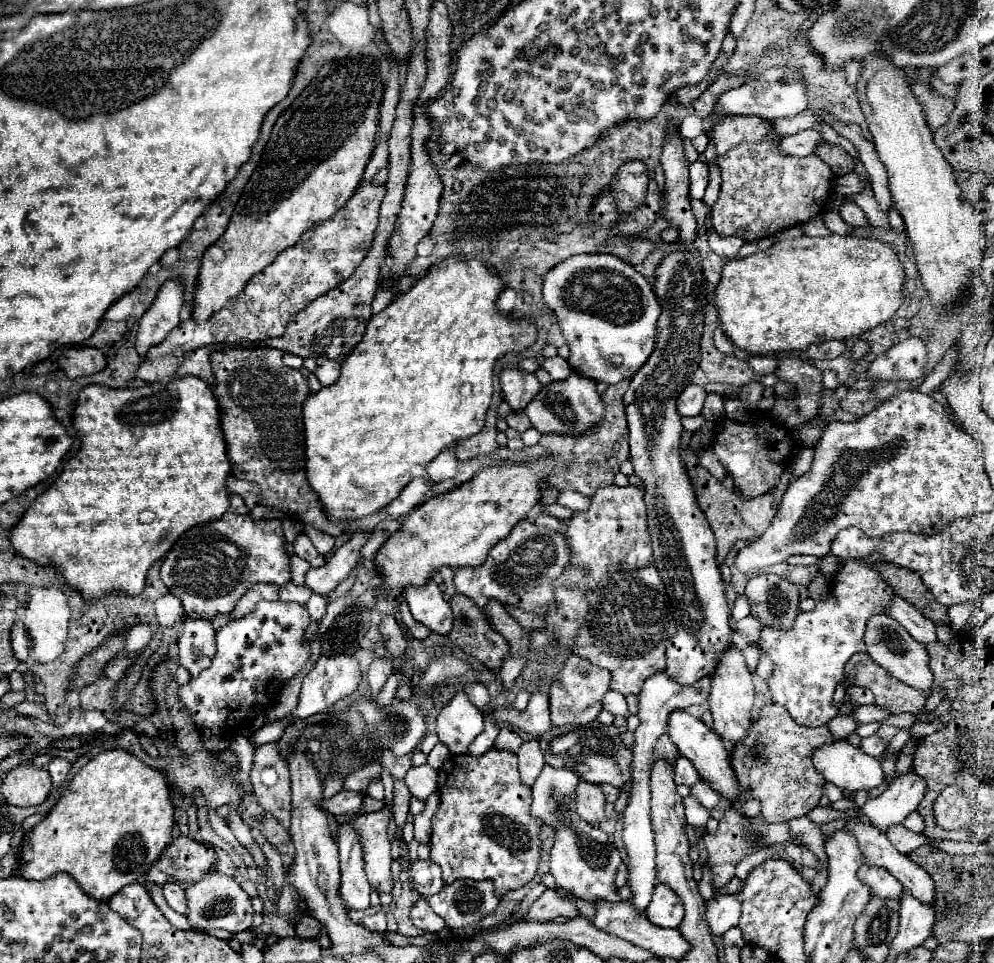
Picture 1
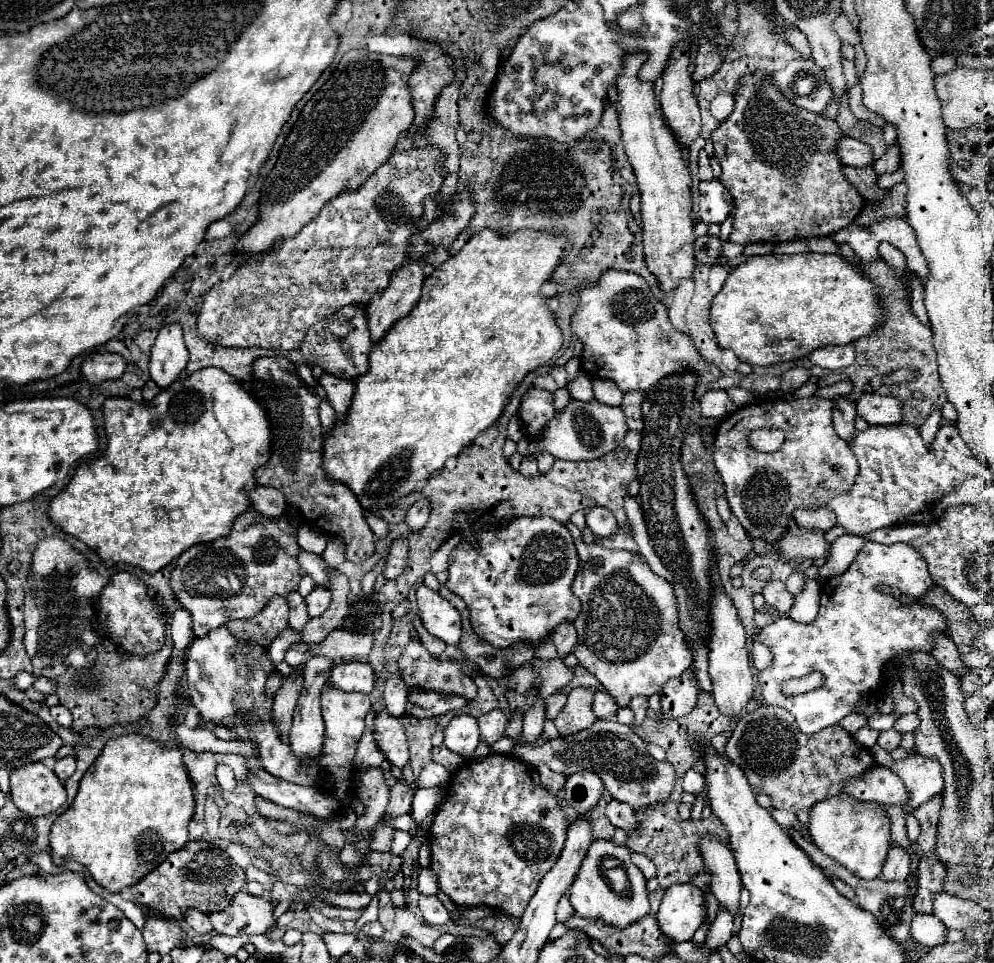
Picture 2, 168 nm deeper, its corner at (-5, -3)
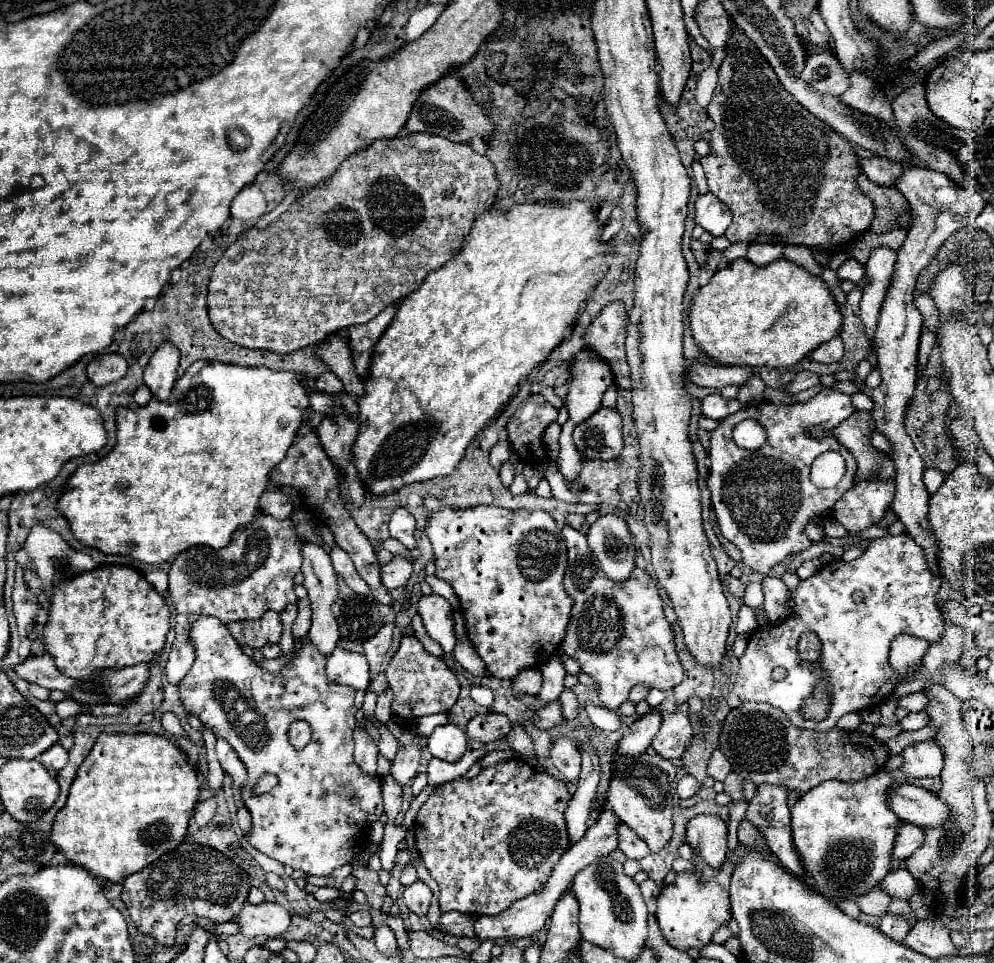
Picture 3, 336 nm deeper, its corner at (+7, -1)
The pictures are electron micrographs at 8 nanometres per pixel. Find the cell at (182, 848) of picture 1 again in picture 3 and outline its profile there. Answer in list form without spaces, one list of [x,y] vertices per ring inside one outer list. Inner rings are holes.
[[[182,842],[154,864],[128,876],[122,884],[120,896],[138,930],[150,934],[164,946],[172,946],[176,924],[184,916],[196,914],[206,916],[216,924],[228,922],[228,918],[236,916],[246,902],[248,888],[248,876],[232,858],[226,858],[210,846]]]

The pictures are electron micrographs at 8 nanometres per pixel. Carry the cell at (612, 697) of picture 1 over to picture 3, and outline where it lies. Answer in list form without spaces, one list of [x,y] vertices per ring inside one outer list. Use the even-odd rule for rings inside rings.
[[[566,688],[566,690],[560,694],[560,702],[562,702],[564,716],[566,716],[568,720],[576,720],[576,718],[580,716],[580,708],[582,708],[582,706],[580,706],[576,694],[574,694],[570,688]]]

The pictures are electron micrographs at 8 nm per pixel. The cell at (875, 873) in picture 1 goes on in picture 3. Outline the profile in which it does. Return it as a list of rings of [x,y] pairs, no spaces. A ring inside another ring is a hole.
[[[902,824],[902,828],[898,830],[898,836],[894,840],[894,852],[892,852],[892,860],[902,862],[906,860],[924,840],[924,834],[920,828],[916,828],[914,824]]]

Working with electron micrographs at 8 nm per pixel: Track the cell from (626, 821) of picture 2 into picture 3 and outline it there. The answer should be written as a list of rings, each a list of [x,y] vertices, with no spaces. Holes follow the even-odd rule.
[[[624,822],[618,824],[618,842],[620,842],[618,848],[626,854],[626,858],[640,860],[640,858],[644,858],[644,856],[650,854],[648,844],[634,830],[630,830]]]

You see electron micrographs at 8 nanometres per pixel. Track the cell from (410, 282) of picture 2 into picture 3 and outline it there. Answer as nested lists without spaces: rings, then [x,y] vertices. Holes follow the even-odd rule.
[[[390,304],[390,308],[382,310],[374,320],[366,322],[366,324],[354,324],[348,328],[350,334],[350,344],[352,344],[352,356],[354,356],[354,366],[356,372],[360,376],[366,376],[366,370],[370,366],[370,356],[372,350],[378,342],[378,338],[382,336],[382,332],[388,328],[388,324],[392,322],[396,314],[396,306]]]

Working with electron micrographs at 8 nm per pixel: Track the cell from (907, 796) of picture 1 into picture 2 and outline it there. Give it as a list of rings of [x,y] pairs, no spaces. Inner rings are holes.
[[[880,746],[872,748],[874,758],[878,758],[880,766],[890,766],[896,776],[904,782],[904,786],[910,792],[910,808],[918,808],[930,796],[934,796],[938,790],[944,788],[944,778],[942,778],[942,766],[936,758],[926,758],[920,754],[912,754],[904,760],[894,760],[890,752],[882,750]]]

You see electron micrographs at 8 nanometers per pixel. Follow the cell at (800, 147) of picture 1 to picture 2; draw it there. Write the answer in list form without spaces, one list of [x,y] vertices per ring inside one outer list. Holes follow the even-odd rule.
[[[844,136],[838,144],[838,156],[842,158],[842,164],[846,166],[856,166],[856,168],[866,168],[874,164],[874,152],[868,144],[862,140]]]

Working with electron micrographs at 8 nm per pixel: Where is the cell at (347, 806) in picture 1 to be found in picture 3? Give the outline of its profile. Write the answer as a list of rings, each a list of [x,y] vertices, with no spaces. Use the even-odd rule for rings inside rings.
[[[226,740],[216,742],[216,752],[218,752],[218,760],[220,760],[222,770],[232,776],[232,780],[238,788],[242,788],[248,780],[248,772],[244,768],[242,760],[236,756],[236,752],[230,748],[230,744]]]

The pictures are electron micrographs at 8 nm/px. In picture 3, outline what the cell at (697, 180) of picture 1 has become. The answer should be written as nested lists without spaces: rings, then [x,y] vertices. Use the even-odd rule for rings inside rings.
[[[712,192],[696,198],[696,224],[700,224],[712,236],[722,236],[732,222],[732,214]]]

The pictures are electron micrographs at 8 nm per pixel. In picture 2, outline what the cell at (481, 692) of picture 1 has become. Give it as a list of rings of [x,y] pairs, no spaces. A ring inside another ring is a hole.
[[[410,640],[404,648],[404,652],[398,658],[398,670],[402,680],[406,682],[408,688],[422,688],[422,690],[434,690],[440,694],[450,694],[450,696],[462,696],[466,700],[476,698],[476,684],[474,680],[454,662],[450,660],[438,660],[432,656],[420,640]]]

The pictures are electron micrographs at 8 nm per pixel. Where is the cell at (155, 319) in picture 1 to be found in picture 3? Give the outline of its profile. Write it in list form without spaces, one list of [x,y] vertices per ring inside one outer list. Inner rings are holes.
[[[162,344],[154,350],[154,356],[144,372],[144,384],[156,398],[166,400],[170,396],[170,390],[178,378],[178,360],[178,348],[172,344]]]

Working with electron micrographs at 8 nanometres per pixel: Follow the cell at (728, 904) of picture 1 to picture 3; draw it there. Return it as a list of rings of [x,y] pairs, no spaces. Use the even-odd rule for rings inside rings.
[[[694,816],[686,828],[686,844],[692,846],[710,868],[718,870],[728,852],[726,832],[726,822],[718,816]]]

